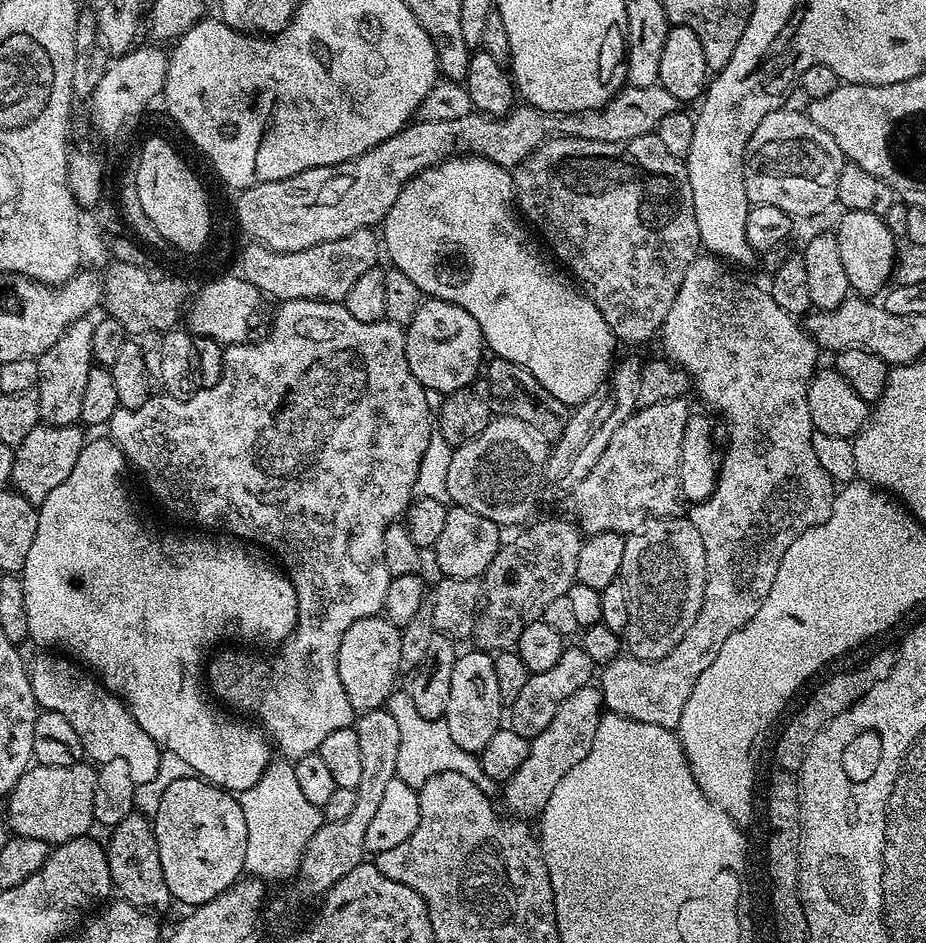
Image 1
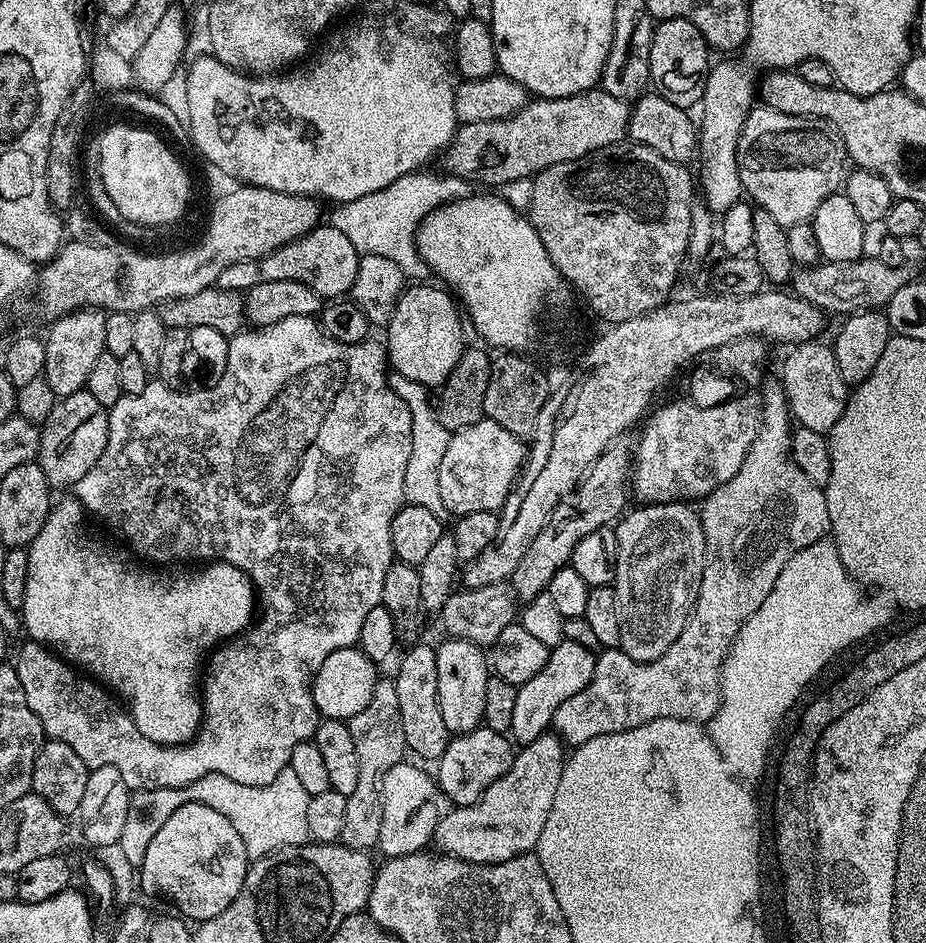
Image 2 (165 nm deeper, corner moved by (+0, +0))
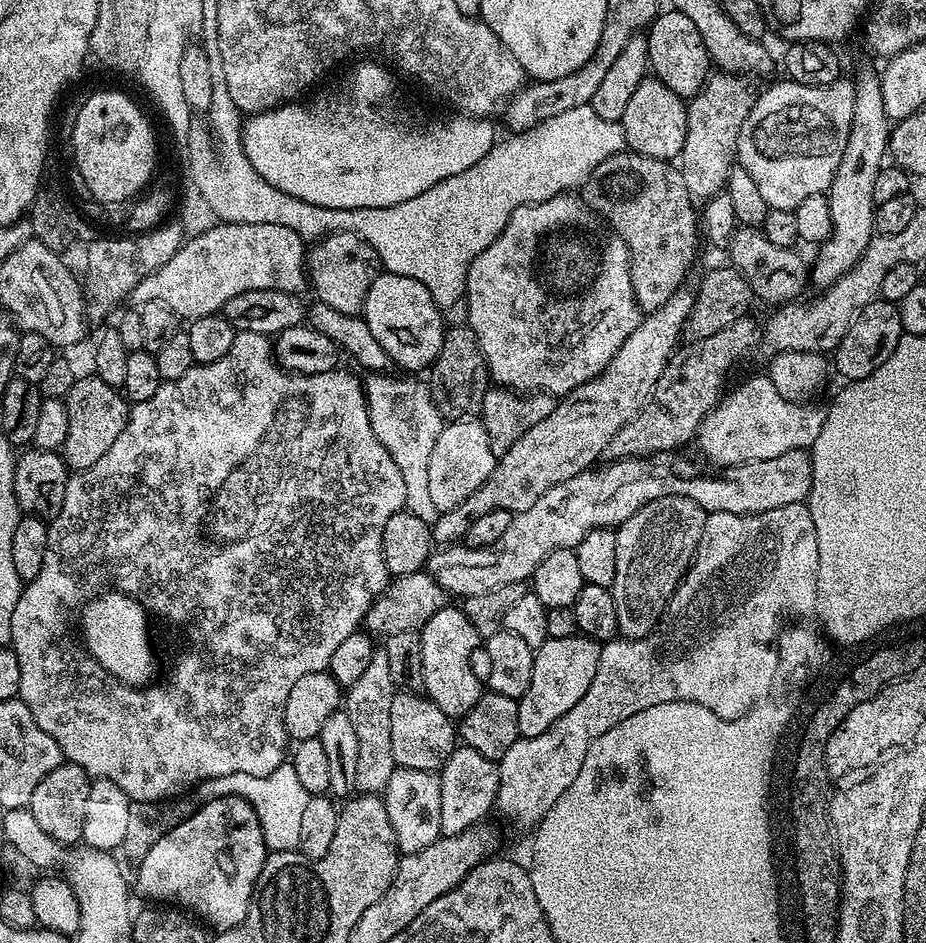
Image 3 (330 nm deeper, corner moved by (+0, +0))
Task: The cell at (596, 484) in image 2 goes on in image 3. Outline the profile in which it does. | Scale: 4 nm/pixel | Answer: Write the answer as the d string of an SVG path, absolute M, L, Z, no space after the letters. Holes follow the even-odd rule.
M744 315L716 334L681 345L668 360L666 370L653 386L639 414L610 438L604 451L605 459L611 462L622 457L648 458L660 452L677 451L676 448L686 442L691 443L706 414L723 397L722 388L728 372L759 345L761 329L751 318Z

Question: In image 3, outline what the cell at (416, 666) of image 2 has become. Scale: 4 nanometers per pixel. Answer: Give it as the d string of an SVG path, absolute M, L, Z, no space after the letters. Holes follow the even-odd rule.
M412 690L397 691L390 702L390 746L398 768L439 773L452 751L458 747L458 728L427 695Z

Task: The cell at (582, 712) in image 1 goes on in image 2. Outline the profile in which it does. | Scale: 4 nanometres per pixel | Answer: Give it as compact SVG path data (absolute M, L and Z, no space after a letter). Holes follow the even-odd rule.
M549 730L534 738L534 742L523 745L513 755L510 770L487 788L478 802L465 808L453 807L448 810L452 812L441 815L436 823L435 847L471 864L501 864L523 852L532 852L542 826L546 826L558 782L562 782L565 759L566 745L555 731Z

